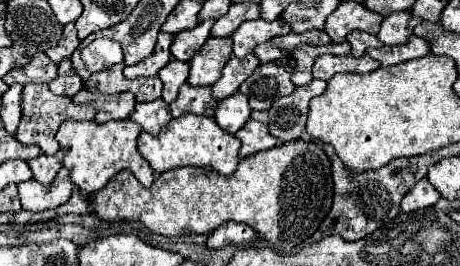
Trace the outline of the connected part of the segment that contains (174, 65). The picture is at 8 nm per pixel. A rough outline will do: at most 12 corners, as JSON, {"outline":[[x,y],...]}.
{"outline":[[170,60],[158,78],[164,82],[162,100],[174,102],[188,80],[188,62]]}

